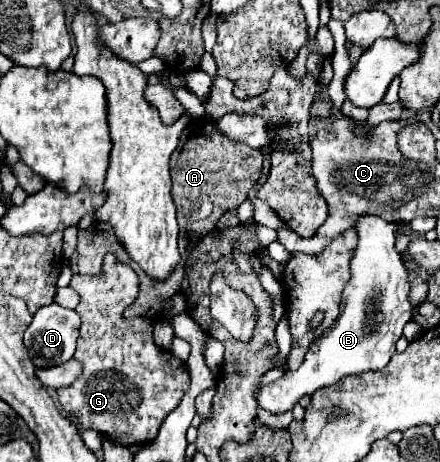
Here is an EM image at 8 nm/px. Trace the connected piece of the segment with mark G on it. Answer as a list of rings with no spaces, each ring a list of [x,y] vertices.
[[[112,252],[104,258],[102,274],[72,276],[70,286],[82,298],[76,308],[82,326],[74,358],[82,362],[84,374],[72,386],[58,390],[62,408],[68,414],[78,414],[82,428],[98,430],[122,446],[152,442],[164,418],[178,408],[190,386],[186,364],[154,344],[152,322],[122,316],[138,296],[138,284],[136,272],[128,264],[118,262]]]

